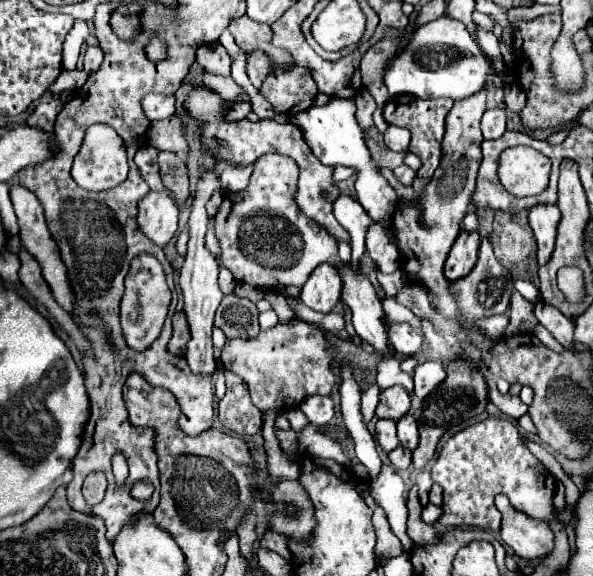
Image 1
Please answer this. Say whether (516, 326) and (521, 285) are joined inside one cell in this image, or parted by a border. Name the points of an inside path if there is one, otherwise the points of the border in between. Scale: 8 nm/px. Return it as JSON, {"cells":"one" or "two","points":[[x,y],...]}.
{"cells":"two","points":[[516,291],[519,292],[519,294],[521,294],[523,298],[529,300],[529,302],[535,303]]}

